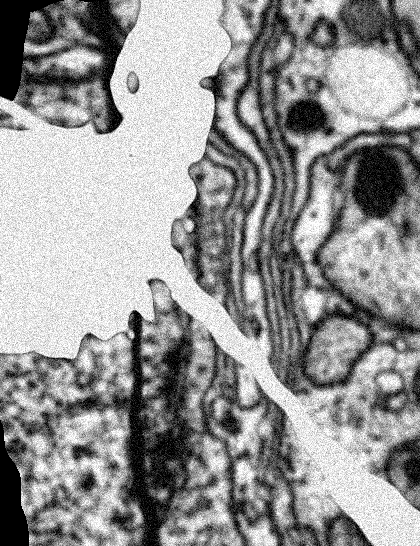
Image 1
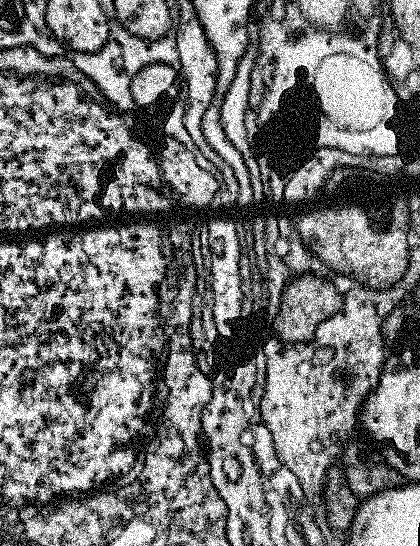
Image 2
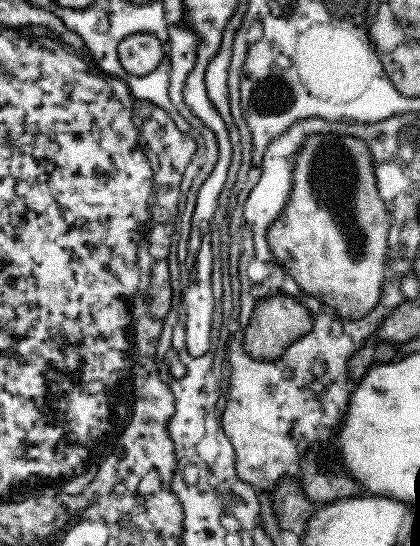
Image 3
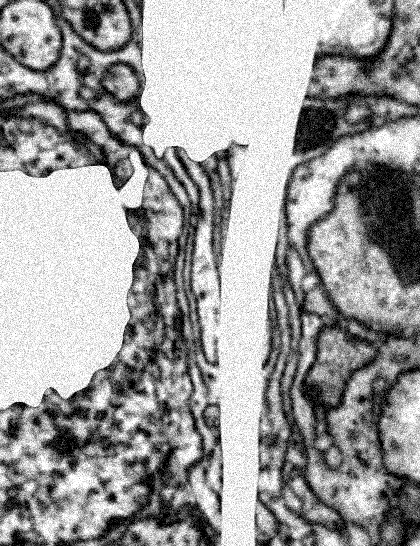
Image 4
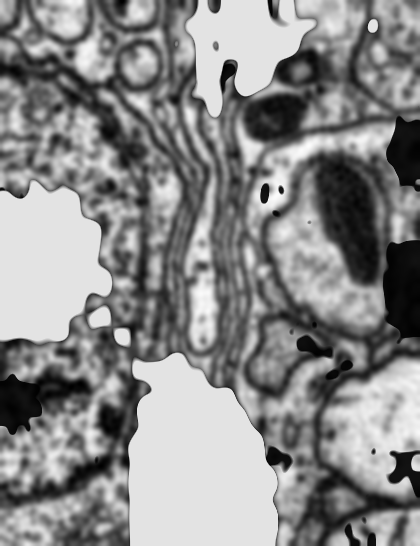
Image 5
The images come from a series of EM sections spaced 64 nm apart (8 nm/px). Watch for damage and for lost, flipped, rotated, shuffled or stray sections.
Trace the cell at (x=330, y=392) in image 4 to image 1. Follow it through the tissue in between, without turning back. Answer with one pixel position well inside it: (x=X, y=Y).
(x=339, y=340)

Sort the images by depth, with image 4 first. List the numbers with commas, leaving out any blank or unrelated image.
4, 5, 2, 3, 1

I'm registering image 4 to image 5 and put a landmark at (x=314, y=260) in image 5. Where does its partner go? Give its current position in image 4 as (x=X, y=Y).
(x=357, y=268)

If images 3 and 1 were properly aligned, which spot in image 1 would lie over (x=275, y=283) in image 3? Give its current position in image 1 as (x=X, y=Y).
(x=332, y=307)

